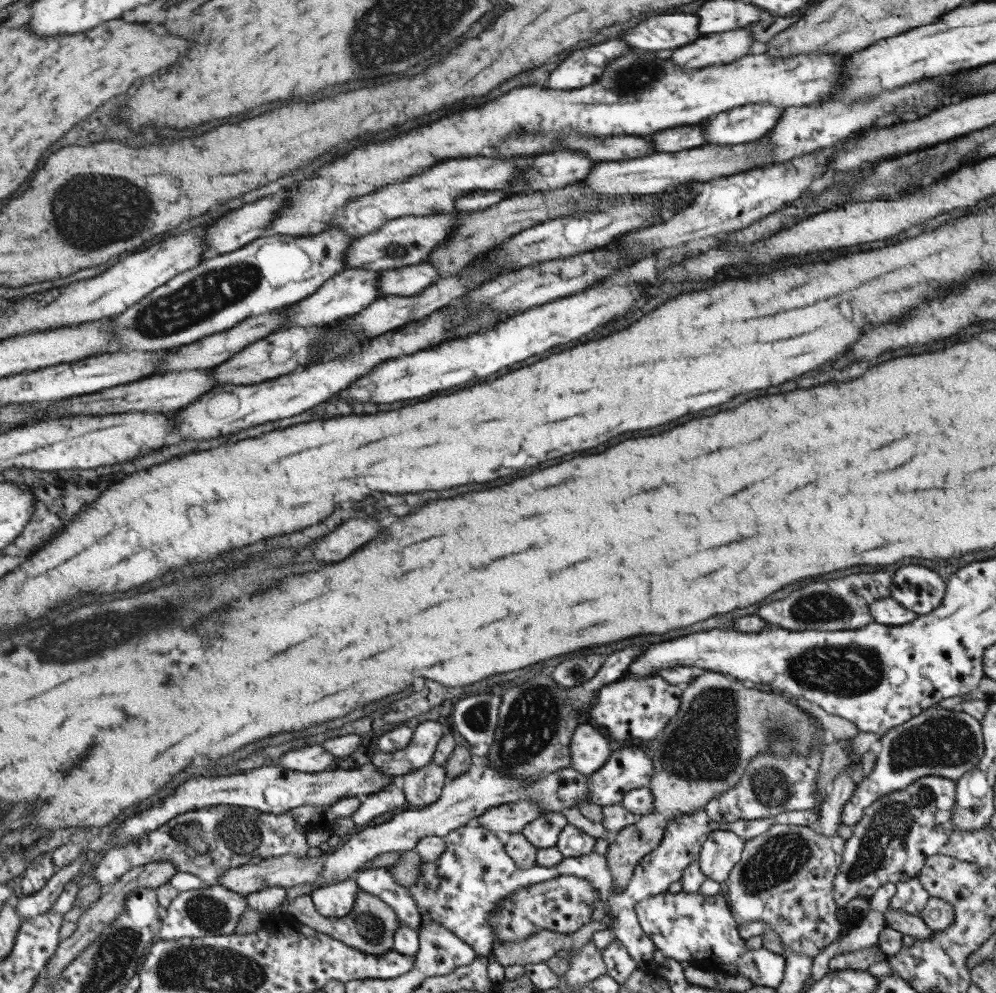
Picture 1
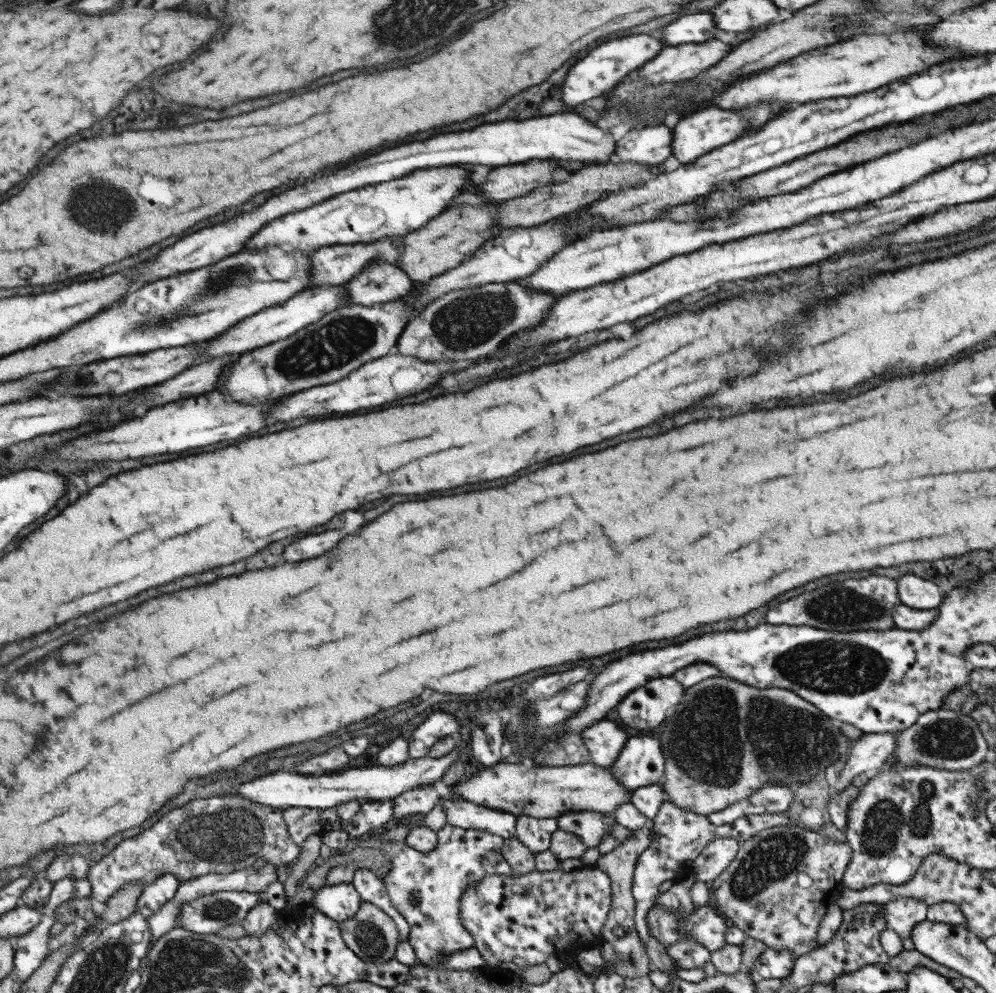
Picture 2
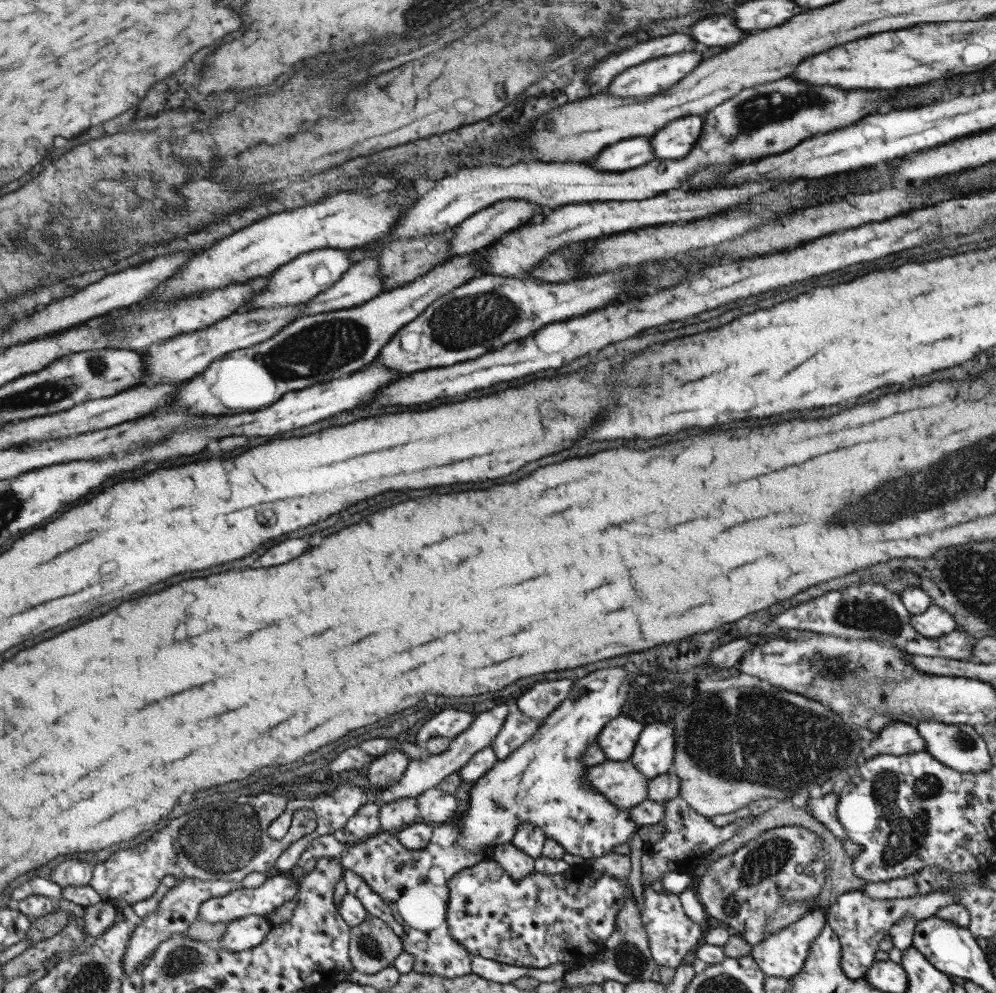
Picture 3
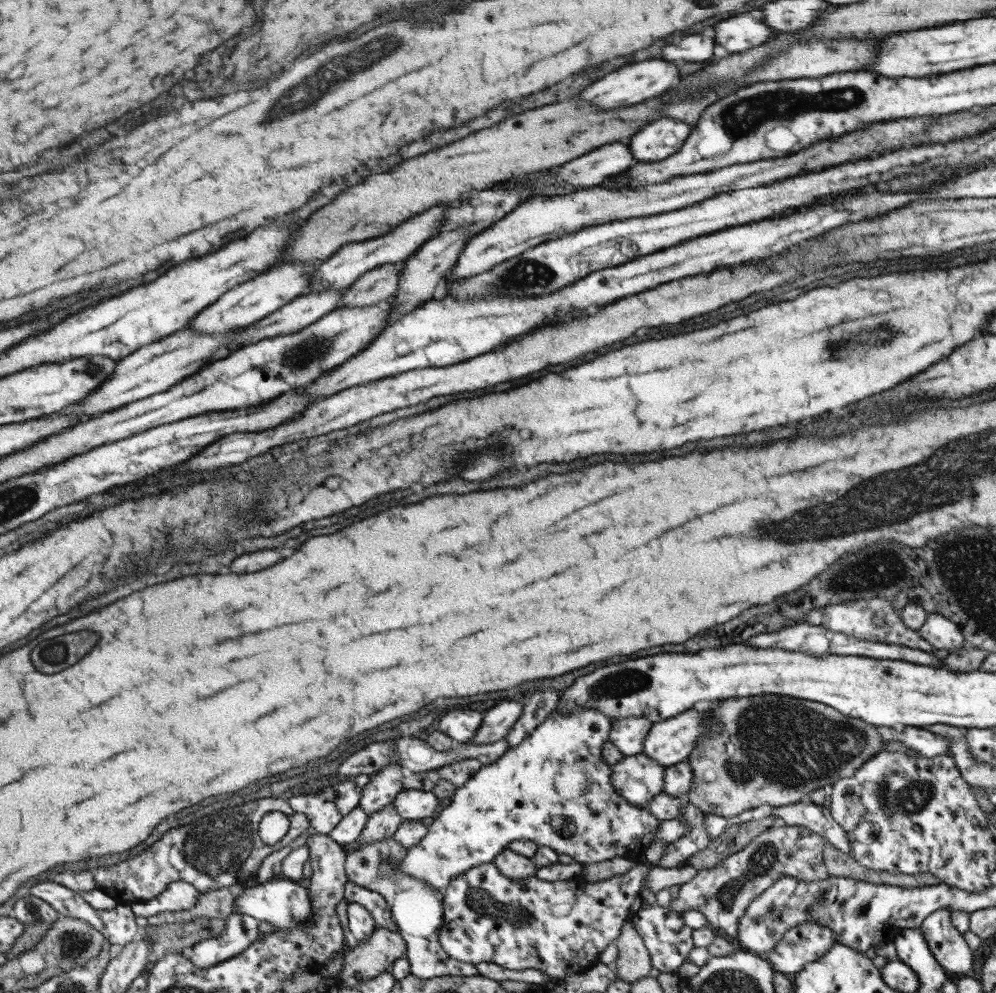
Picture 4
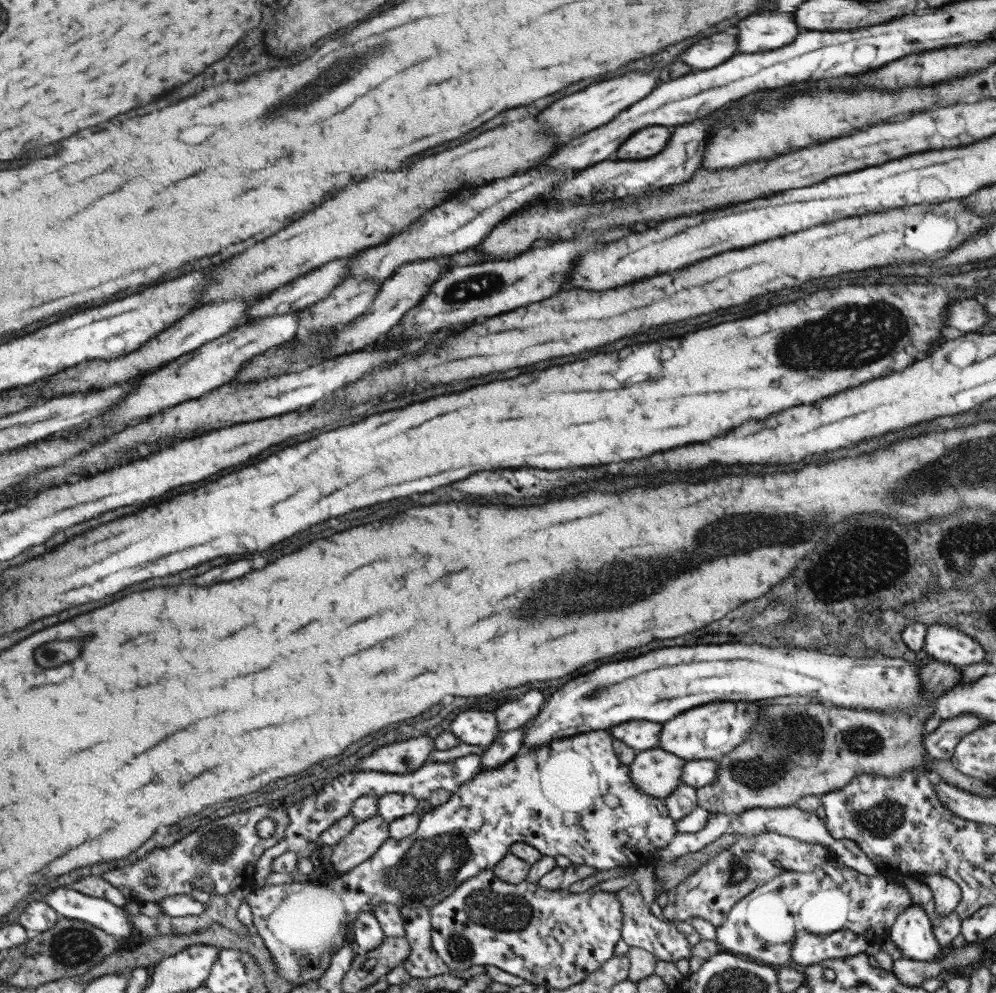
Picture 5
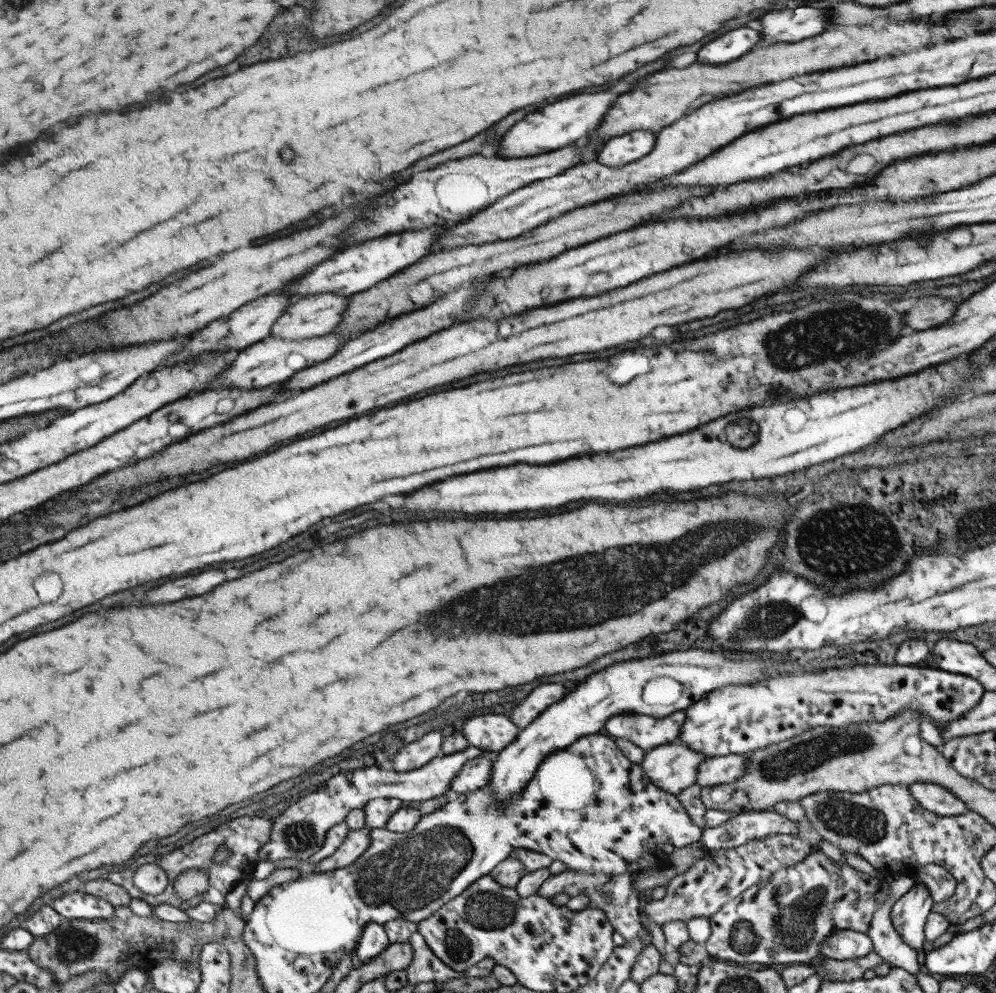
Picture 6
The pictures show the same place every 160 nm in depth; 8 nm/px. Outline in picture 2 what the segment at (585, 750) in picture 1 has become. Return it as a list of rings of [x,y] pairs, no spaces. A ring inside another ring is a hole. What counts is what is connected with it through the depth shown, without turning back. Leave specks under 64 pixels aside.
[[[609,718],[597,721],[580,732],[589,751],[589,762],[599,768],[609,768],[628,739],[627,732]]]

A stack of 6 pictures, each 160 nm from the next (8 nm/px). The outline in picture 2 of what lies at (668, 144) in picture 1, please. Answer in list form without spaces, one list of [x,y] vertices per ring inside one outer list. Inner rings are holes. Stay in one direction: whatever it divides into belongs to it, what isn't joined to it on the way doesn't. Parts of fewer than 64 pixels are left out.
[[[665,126],[629,130],[615,142],[612,160],[655,166],[671,154],[671,142],[671,130]]]

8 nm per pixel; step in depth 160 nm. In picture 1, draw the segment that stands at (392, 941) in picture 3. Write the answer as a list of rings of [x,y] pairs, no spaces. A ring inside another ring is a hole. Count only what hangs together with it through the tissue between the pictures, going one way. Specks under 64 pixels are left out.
[[[358,889],[356,899],[353,901],[351,910],[345,915],[337,918],[327,918],[317,914],[310,895],[302,894],[295,896],[286,903],[286,912],[298,923],[306,924],[308,927],[317,930],[351,948],[357,948],[363,954],[379,956],[388,950],[392,950],[392,936],[398,927],[397,917],[394,912],[382,900],[372,894],[367,894]]]

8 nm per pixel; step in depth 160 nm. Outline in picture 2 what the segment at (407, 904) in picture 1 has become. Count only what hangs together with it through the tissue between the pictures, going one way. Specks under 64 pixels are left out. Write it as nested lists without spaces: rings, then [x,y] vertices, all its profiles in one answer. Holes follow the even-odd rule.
[[[355,869],[350,883],[357,891],[361,901],[374,904],[393,920],[398,930],[398,940],[406,941],[410,929],[409,924],[390,903],[380,877],[367,869]]]

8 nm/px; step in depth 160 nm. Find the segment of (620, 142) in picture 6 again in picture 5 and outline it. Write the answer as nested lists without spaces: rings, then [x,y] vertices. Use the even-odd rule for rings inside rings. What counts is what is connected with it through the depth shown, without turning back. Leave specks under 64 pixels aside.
[[[657,125],[646,126],[630,134],[613,153],[614,160],[636,161],[655,156],[666,146],[671,134],[671,127]]]

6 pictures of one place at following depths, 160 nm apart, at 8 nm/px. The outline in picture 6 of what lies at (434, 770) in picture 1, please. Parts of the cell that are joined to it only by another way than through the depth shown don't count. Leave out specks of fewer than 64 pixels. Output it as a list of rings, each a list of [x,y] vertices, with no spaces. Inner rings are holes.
[[[364,826],[359,830],[349,831],[345,840],[343,840],[330,855],[327,855],[323,860],[314,863],[313,872],[327,872],[351,865],[352,862],[368,847],[369,829],[371,828]]]

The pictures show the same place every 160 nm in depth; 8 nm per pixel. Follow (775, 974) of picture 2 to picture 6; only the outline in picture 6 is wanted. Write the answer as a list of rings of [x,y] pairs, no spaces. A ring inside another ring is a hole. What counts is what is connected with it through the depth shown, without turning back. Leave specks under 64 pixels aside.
[[[842,930],[821,941],[820,954],[825,959],[851,960],[873,951],[870,938],[865,933]]]

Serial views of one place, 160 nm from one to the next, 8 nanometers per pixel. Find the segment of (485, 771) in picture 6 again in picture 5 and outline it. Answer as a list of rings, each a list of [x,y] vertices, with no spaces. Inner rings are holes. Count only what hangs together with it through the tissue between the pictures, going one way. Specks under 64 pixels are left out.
[[[528,724],[502,732],[490,745],[484,747],[480,756],[480,769],[497,769],[521,751],[522,736]]]

